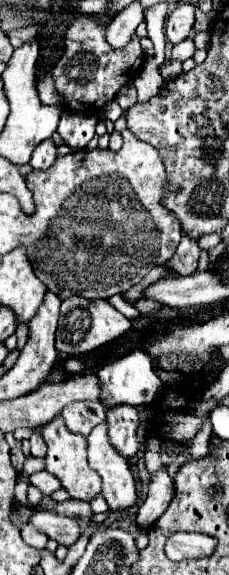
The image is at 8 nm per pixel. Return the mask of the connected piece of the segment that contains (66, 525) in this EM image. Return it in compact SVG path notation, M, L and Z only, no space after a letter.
M35 511L29 517L29 525L43 531L47 537L55 539L59 545L73 545L79 539L81 519L79 517L61 517L47 511Z

